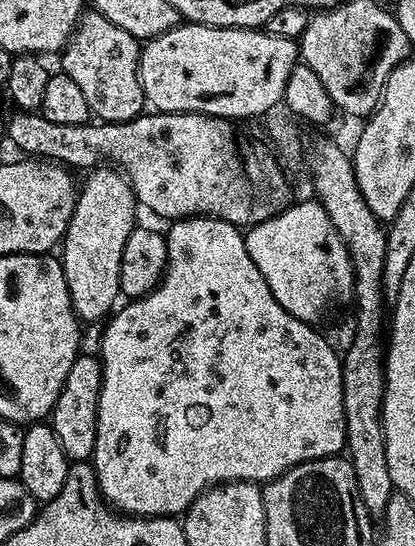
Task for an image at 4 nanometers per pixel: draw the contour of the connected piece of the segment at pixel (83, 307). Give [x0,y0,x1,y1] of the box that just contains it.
[58,168,138,324]

